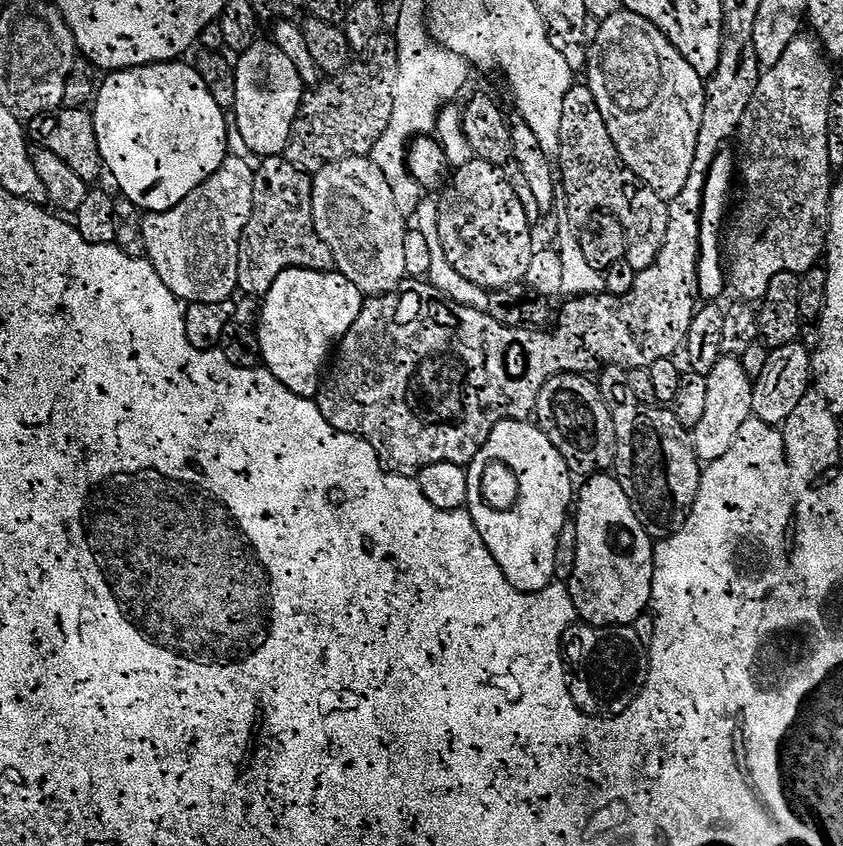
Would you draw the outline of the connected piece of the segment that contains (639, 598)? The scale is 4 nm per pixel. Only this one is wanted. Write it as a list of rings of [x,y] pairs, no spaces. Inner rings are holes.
[[[612,474],[587,477],[574,500],[576,561],[572,577],[566,580],[576,615],[585,625],[619,629],[632,626],[652,603],[654,578],[653,537],[638,518],[637,507],[626,498],[619,480]]]

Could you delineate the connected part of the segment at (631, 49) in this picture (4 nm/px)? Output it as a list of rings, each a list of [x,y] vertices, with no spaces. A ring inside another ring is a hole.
[[[616,10],[610,18],[599,21],[594,39],[590,44],[590,55],[587,57],[588,77],[586,83],[594,94],[594,102],[610,130],[610,138],[624,159],[624,164],[654,194],[663,200],[673,200],[682,194],[686,178],[694,166],[694,154],[698,146],[698,134],[702,130],[702,114],[706,106],[706,80],[678,54],[678,50],[646,18],[627,10]]]

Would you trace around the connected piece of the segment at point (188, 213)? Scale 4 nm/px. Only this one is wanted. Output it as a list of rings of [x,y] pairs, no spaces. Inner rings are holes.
[[[229,155],[222,167],[213,176],[208,177],[203,184],[199,184],[182,202],[178,202],[173,208],[167,208],[164,212],[149,212],[143,217],[145,220],[140,224],[140,236],[144,239],[144,252],[148,255],[146,257],[147,263],[150,265],[152,271],[156,273],[159,280],[166,286],[166,290],[170,290],[176,295],[177,300],[194,304],[218,304],[229,299],[228,291],[233,291],[235,282],[235,276],[231,273],[233,239],[236,237],[236,233],[240,229],[242,222],[245,221],[245,208],[248,207],[246,186],[251,182],[251,176],[252,172],[249,166],[247,168],[238,157]]]

